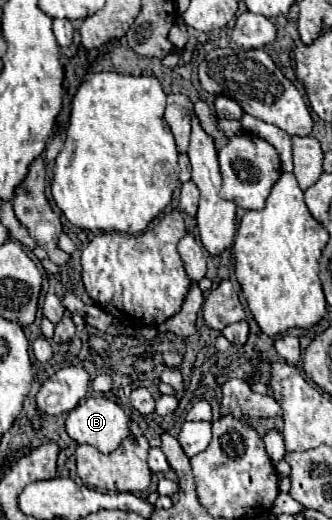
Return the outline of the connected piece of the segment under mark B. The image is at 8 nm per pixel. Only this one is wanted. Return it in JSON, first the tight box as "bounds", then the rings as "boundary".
{"bounds":[65,396,131,454],"boundary":[[[91,396],[91,398],[83,400],[77,408],[73,408],[69,412],[69,418],[65,422],[65,428],[67,428],[67,434],[75,442],[79,442],[79,444],[91,444],[99,452],[109,454],[109,452],[115,452],[119,448],[119,444],[131,434],[129,422],[131,422],[129,416],[123,412],[123,408],[119,404],[111,402],[105,396]]]}

